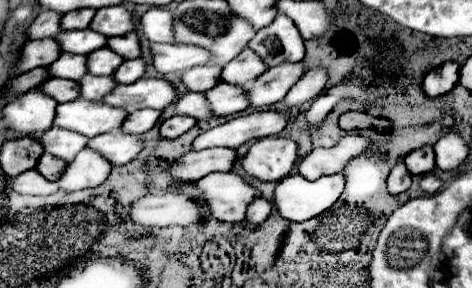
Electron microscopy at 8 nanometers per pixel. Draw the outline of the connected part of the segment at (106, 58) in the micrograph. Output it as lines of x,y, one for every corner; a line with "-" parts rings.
99,48
97,52
89,54
89,72
91,74
113,74
121,64
125,62
123,56
119,56
117,52
105,48

